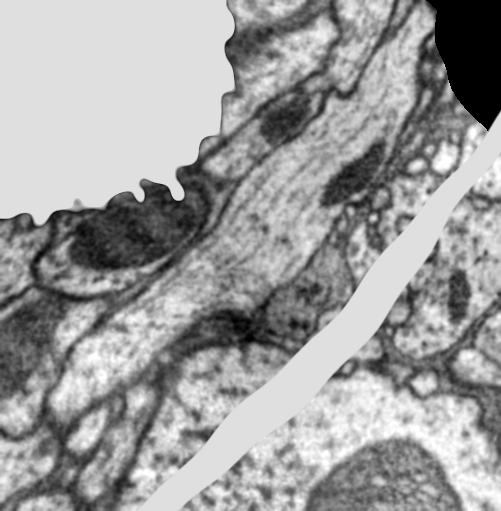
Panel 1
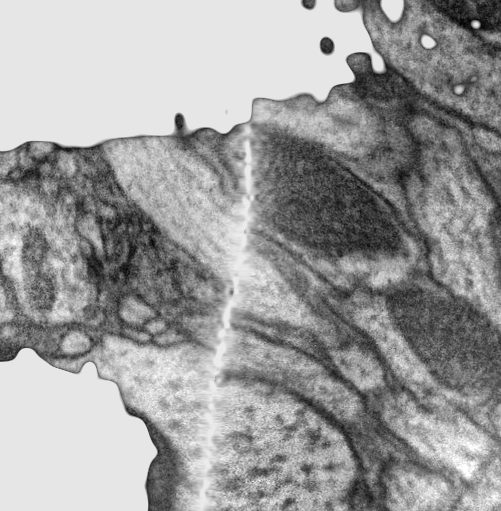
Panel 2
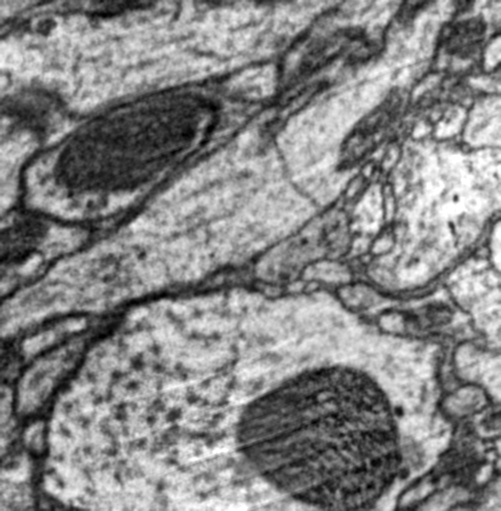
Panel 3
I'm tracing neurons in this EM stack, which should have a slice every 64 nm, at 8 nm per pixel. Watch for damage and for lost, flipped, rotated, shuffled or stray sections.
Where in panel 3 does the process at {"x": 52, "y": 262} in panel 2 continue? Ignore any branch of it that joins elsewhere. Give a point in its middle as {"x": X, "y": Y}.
{"x": 441, "y": 197}

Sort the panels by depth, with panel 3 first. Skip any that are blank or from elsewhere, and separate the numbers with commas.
3, 1, 2

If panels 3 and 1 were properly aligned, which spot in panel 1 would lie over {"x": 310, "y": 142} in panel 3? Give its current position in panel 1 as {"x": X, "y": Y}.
{"x": 284, "y": 198}

